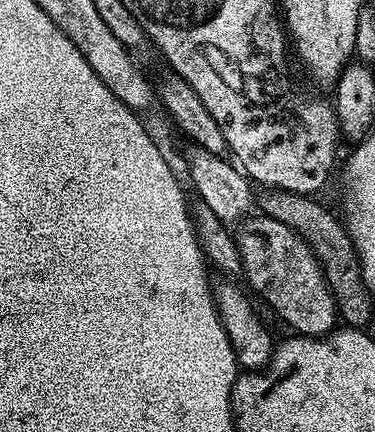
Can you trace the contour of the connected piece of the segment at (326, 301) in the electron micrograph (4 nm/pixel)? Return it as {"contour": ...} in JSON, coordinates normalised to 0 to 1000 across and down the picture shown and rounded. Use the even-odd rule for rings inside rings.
{"contour":[[[685,493],[685,505],[653,502],[640,542],[627,544],[629,572],[640,586],[648,641],[661,641],[659,660],[675,683],[707,690],[736,715],[736,727],[757,745],[781,755],[800,778],[877,773],[901,745],[901,711],[885,676],[864,650],[859,609],[832,576],[819,569],[763,519]]]}

